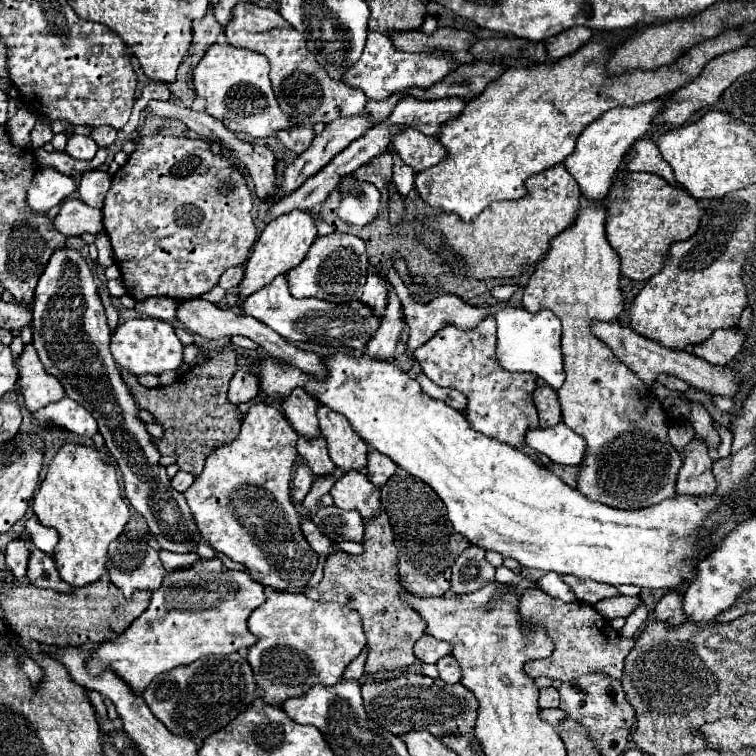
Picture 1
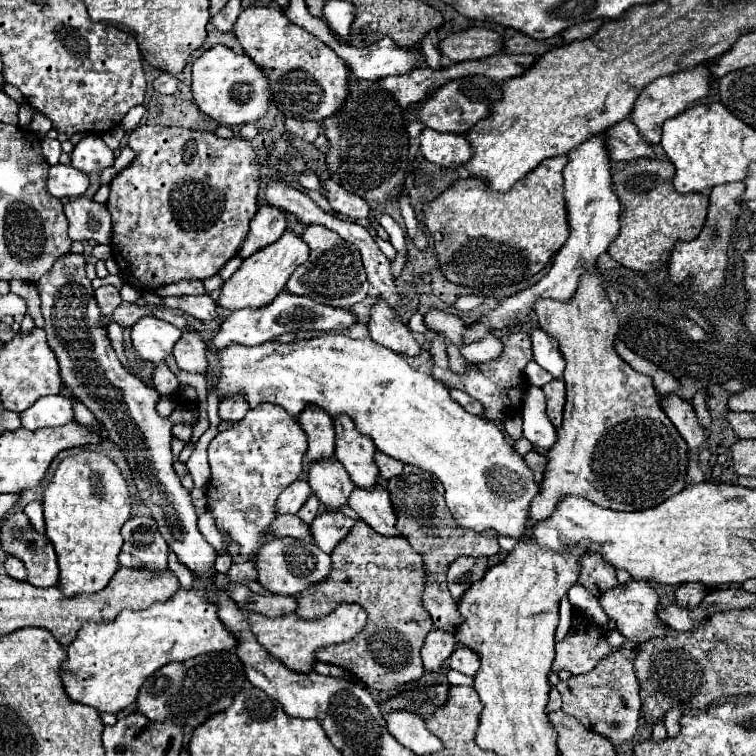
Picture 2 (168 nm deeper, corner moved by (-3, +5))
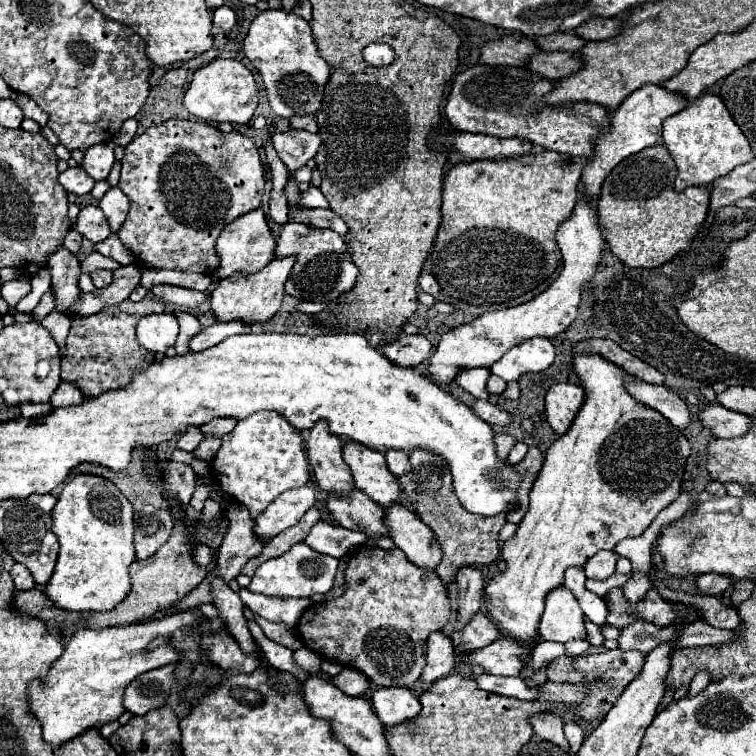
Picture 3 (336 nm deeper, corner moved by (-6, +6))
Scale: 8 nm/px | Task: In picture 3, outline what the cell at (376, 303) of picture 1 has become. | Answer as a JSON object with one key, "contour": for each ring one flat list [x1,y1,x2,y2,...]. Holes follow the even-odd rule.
{"contour":[[399,334,395,340,379,344,379,352,395,364,417,366,431,356,431,342,423,334]]}

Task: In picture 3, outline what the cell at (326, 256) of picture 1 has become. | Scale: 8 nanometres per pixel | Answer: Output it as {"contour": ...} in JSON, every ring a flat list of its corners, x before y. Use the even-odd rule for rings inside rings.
{"contour":[[287,222,277,240,277,256,295,254,297,262,285,282,285,292,303,302,333,302,355,288,359,268,351,260,349,246,343,236,333,230,311,228,307,224]]}

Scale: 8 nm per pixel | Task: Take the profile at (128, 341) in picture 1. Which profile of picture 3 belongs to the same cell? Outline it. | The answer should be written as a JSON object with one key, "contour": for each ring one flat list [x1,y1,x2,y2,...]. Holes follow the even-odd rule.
{"contour":[[161,312,161,314,149,314,137,324,137,340,139,344,149,352,165,352,171,348,177,340,179,324,175,314]]}

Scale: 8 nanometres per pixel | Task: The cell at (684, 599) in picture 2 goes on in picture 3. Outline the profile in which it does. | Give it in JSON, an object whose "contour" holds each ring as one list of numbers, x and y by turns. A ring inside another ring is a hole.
{"contour":[[701,574,697,578,697,590,699,594,705,594,705,596,717,596,719,592,723,592,733,580,727,578,727,576,717,576,717,574]]}

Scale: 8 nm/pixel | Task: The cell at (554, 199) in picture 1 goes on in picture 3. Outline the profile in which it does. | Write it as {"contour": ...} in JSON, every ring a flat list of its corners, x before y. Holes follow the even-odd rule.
{"contour":[[543,150,537,154,523,154,517,158,507,158,507,160,477,160,477,162,461,162,455,164,449,174,447,180,443,184,443,204,441,204,441,226,435,238,435,246,433,246,433,254,429,258,431,262,431,272,437,278,439,286,445,290,447,296,455,298,455,300,463,300,469,304,495,304,495,302,507,302,511,298,517,298,521,294,525,294,527,290,539,286,543,280,547,280,559,266,561,260,561,252,559,246,555,242,555,232,559,228,559,224,565,220,565,216,571,214,575,202,577,202,577,184,581,178,581,170,585,166,587,160,581,160,579,156,567,156,567,154,557,154,551,150]]}

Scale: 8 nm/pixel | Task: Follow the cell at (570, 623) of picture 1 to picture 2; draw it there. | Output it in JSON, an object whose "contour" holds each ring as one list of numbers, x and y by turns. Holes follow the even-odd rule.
{"contour":[[574,613,572,629,564,637,564,641,556,643,556,659,552,671,558,673,564,669,572,675,580,675,594,669,596,663,612,651,614,647,606,643,602,629,592,625,580,613]]}

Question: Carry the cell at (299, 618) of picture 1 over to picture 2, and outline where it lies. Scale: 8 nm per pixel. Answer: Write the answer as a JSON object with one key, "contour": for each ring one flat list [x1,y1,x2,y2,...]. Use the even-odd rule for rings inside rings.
{"contour":[[340,605,334,613,322,617,318,621,302,621,302,619,298,619,296,613,284,615,280,619,270,619,260,613,250,613,248,623,250,623,250,629,252,629,254,637,258,639,258,643,270,655,280,659,292,671,308,673,308,671,312,671,312,667,316,663,314,651,320,647,326,647,326,645,350,641,362,629,362,625,366,625,366,613,360,605]]}

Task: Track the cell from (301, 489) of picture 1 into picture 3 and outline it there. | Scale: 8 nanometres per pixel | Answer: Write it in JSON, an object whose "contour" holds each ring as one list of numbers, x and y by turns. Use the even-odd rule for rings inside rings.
{"contour":[[301,486,283,492,273,500,267,510,255,520,255,532,263,538,273,538,279,532,291,528,301,520,301,516,315,504,315,492,311,486]]}

